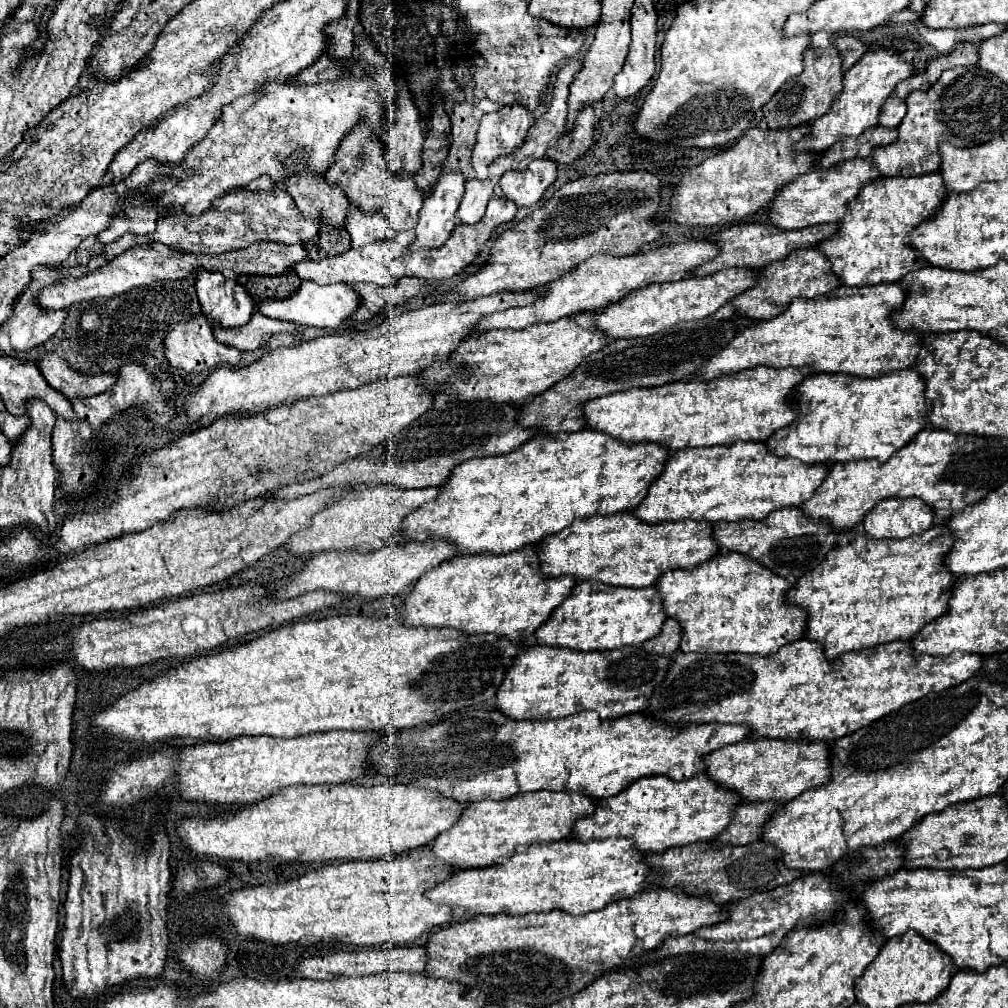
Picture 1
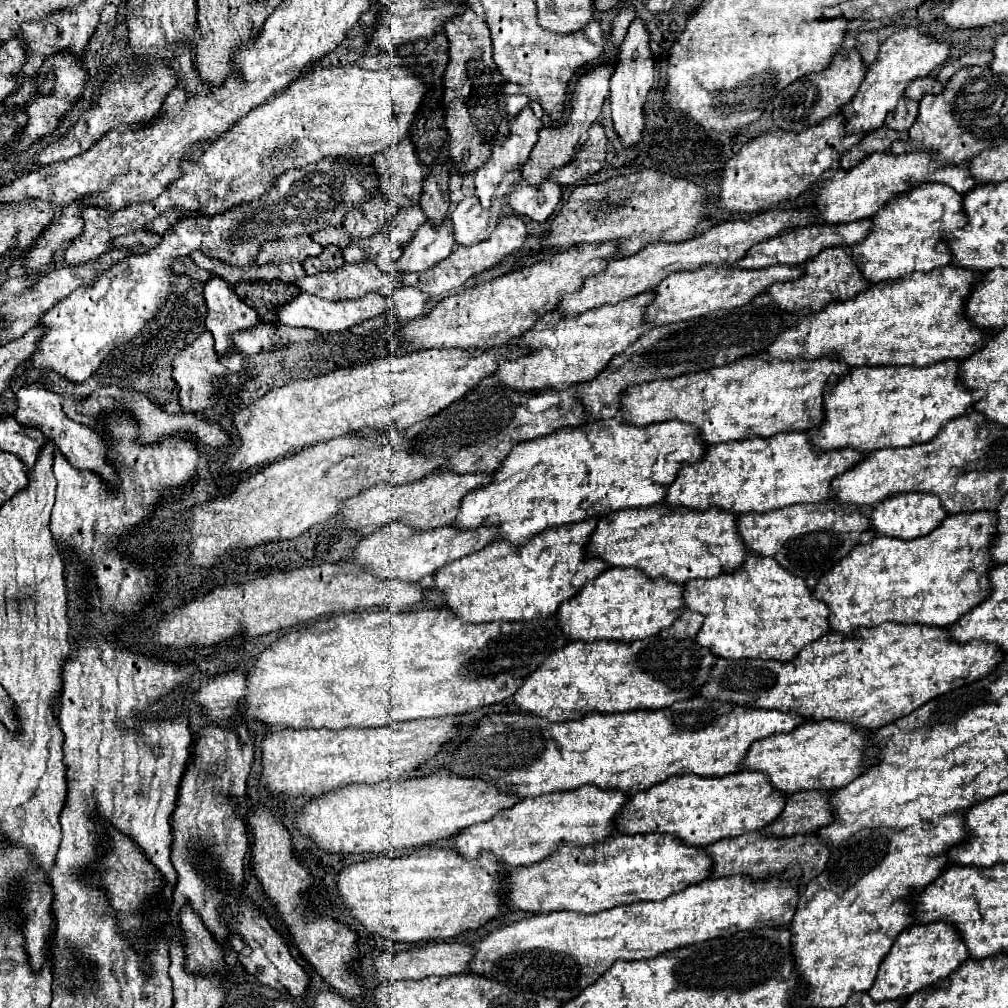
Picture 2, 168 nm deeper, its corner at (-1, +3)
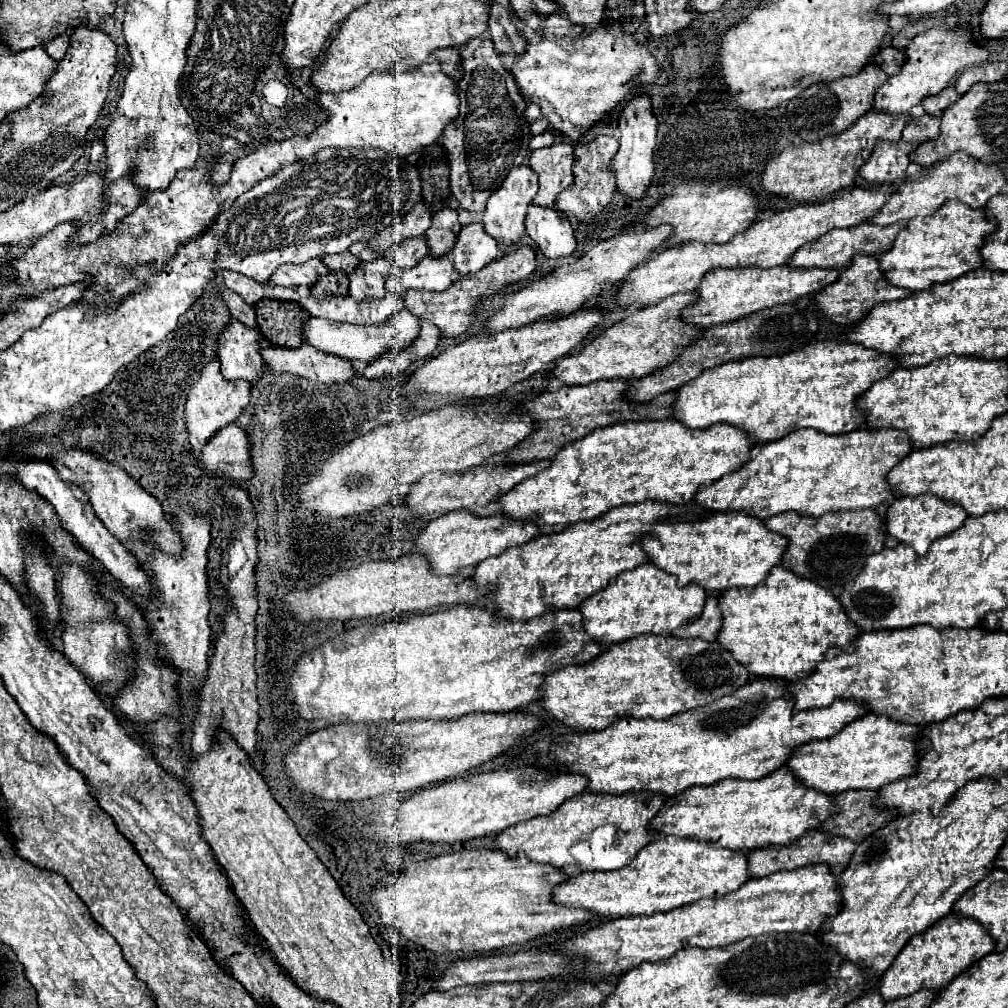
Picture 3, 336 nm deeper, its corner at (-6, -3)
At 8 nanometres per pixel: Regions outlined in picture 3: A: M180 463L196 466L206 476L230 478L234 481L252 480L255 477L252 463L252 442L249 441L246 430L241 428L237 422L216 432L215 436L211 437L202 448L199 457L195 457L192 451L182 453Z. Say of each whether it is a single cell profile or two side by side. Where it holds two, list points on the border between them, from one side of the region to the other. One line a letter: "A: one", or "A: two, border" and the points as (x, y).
A: one

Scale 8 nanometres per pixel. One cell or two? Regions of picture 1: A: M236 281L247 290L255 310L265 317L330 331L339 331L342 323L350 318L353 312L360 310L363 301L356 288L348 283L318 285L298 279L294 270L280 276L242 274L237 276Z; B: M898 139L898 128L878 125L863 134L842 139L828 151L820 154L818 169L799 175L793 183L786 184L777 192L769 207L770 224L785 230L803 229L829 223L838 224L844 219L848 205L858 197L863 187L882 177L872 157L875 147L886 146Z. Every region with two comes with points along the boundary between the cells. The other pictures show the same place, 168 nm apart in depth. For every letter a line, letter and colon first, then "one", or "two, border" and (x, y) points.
A: two, border (302, 281), (286, 298), (270, 298), (255, 307)
B: two, border (869, 156), (850, 158), (826, 168), (818, 168)

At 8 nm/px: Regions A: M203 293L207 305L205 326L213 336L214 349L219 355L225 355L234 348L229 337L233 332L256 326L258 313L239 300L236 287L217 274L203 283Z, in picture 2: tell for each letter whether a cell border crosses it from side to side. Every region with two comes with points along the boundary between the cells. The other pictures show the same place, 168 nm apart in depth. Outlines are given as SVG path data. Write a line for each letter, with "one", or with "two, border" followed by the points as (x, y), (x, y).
A: one

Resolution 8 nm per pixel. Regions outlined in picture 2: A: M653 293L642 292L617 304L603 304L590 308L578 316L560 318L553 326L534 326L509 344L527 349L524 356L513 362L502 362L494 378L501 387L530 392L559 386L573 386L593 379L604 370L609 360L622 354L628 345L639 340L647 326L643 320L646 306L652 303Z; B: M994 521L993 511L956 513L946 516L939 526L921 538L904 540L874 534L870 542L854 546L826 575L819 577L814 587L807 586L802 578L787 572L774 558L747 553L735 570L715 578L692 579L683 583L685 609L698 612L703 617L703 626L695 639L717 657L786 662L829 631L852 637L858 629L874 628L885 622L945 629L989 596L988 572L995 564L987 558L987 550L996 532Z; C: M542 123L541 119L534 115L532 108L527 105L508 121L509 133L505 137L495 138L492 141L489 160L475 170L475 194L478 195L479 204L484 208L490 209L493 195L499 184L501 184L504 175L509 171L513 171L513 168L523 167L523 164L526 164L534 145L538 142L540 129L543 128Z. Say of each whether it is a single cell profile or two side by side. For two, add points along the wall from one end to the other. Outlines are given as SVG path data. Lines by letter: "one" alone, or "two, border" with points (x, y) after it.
A: one
B: two, border (811, 587), (810, 592), (828, 608), (827, 623), (829, 630)
C: one

